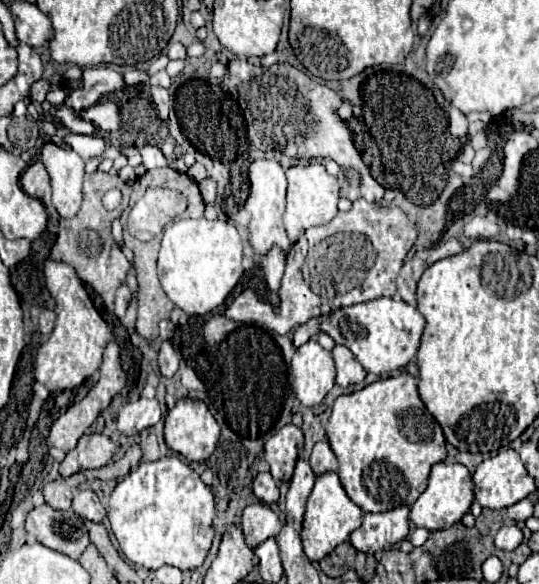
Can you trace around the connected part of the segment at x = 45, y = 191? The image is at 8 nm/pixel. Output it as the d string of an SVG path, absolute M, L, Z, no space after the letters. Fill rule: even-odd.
M35 160L33 164L27 166L23 178L21 178L21 186L23 190L33 196L33 198L39 198L47 212L51 216L57 216L57 210L53 210L53 204L51 204L51 184L49 184L49 174L45 170L45 164L41 160Z

